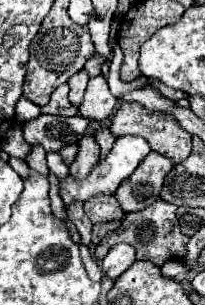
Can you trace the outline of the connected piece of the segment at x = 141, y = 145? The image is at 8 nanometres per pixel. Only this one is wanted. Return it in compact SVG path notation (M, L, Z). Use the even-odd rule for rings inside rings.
M124 135L124 137L118 137L114 147L108 151L108 155L104 159L98 159L98 163L92 167L90 175L83 180L77 180L70 174L65 179L60 181L60 197L64 201L64 209L73 203L74 201L81 201L84 203L90 197L96 197L96 195L114 195L114 191L118 189L118 185L130 177L134 173L134 169L138 167L138 163L150 153L152 149L148 147L146 139L144 137L138 137L138 135Z

